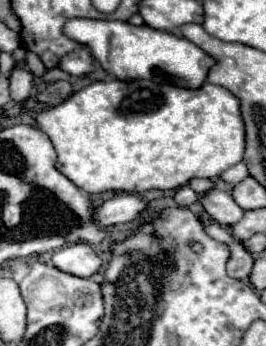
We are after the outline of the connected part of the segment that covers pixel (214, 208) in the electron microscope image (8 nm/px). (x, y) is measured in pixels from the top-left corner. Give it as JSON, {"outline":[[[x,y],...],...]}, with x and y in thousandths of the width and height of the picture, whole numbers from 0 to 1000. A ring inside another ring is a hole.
{"outline":[[[789,549],[767,566],[752,566],[752,584],[767,595],[767,607],[835,653],[865,659],[865,647],[887,647],[910,624],[917,607],[895,601],[895,590],[880,584],[880,572],[857,555],[835,549]]]}

